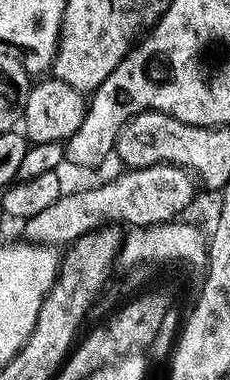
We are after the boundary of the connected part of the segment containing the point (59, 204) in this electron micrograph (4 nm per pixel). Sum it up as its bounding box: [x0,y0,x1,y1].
[23,163,197,248]

